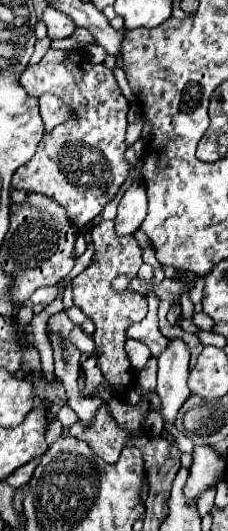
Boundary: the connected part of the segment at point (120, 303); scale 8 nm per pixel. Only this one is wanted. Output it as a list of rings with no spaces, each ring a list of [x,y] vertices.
[[[102,220],[92,228],[92,242],[94,242],[92,264],[72,280],[74,304],[96,326],[92,340],[96,344],[96,358],[98,358],[102,376],[112,386],[112,394],[120,400],[126,400],[128,392],[136,386],[134,368],[130,366],[130,360],[124,350],[124,344],[128,340],[126,330],[146,316],[148,304],[146,304],[146,298],[134,290],[124,290],[124,292],[112,290],[112,280],[122,274],[128,278],[136,278],[138,268],[142,266],[142,252],[134,236],[116,236],[112,220]]]

